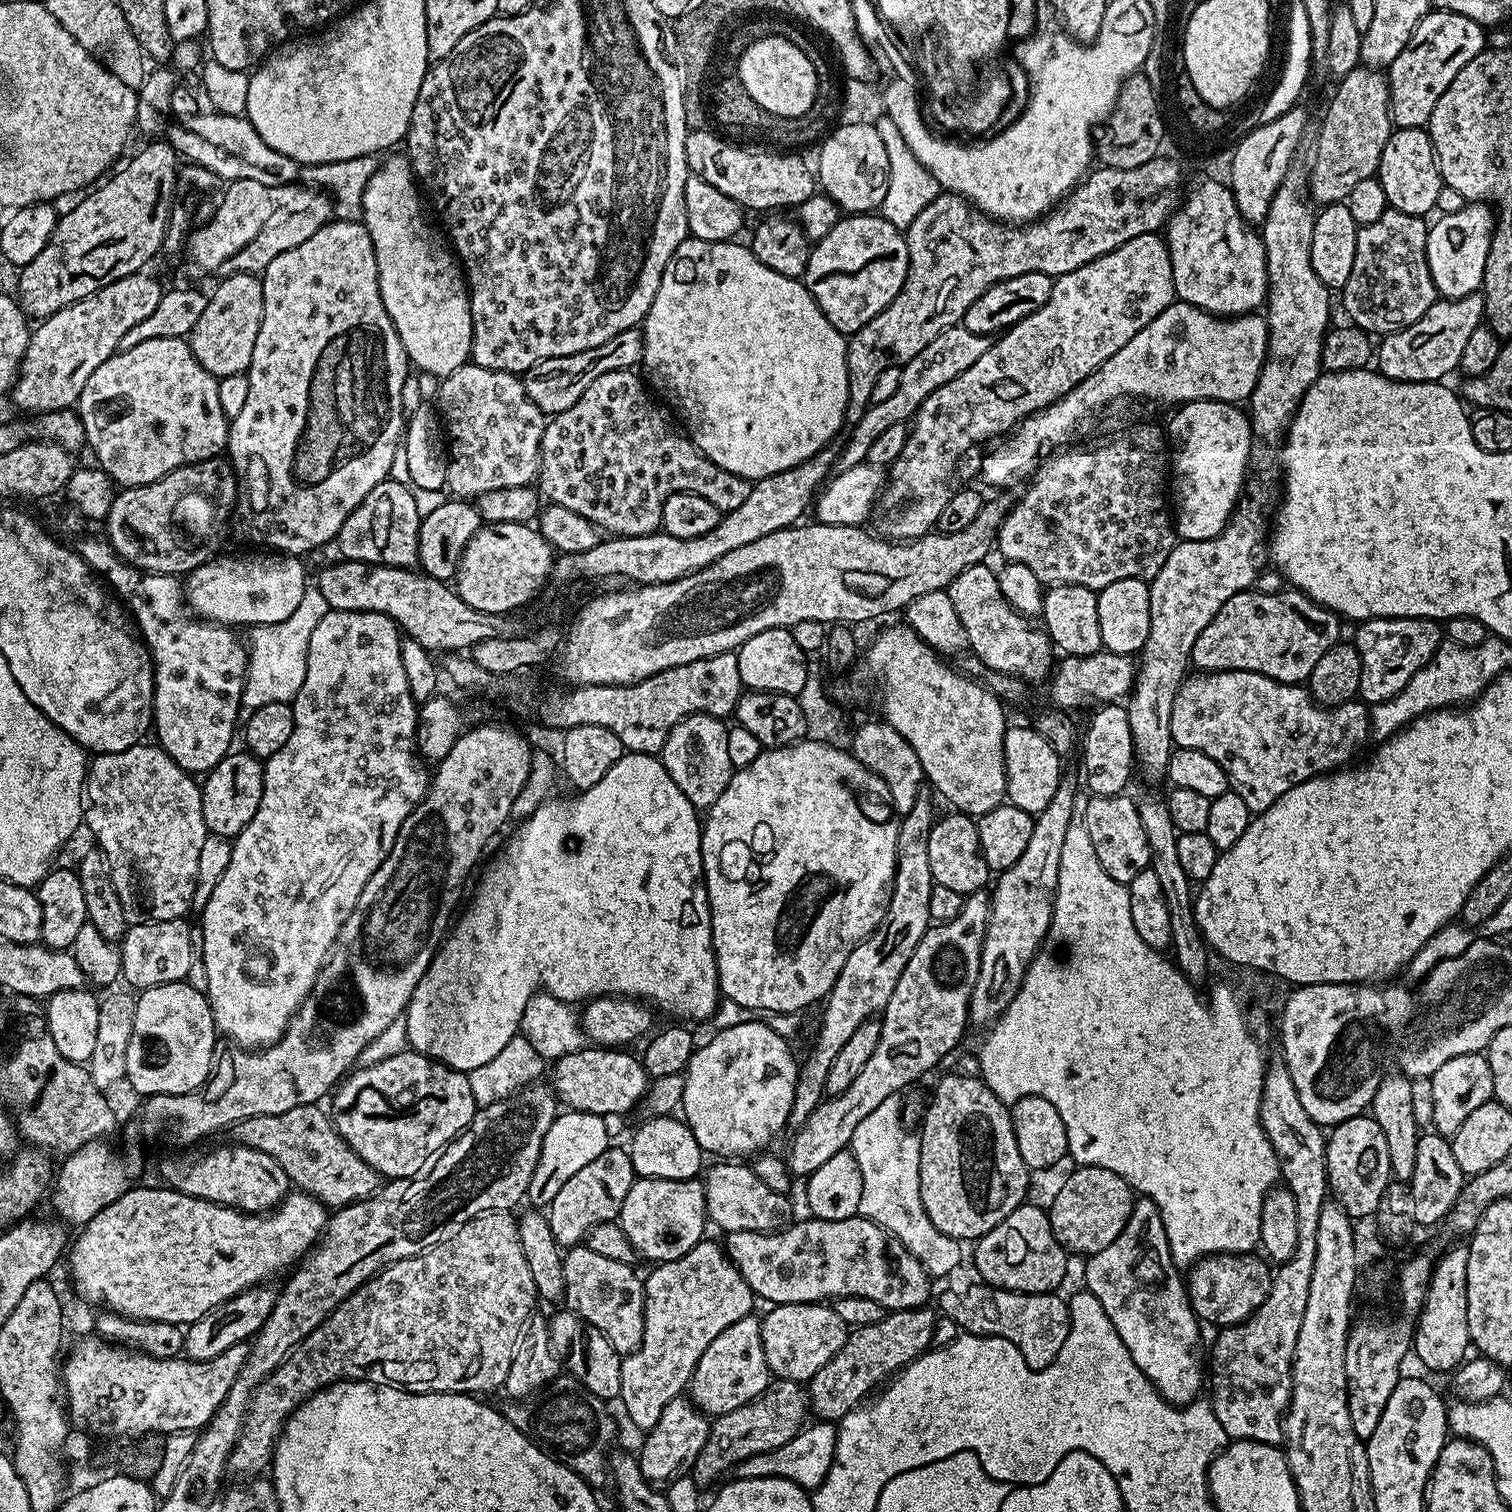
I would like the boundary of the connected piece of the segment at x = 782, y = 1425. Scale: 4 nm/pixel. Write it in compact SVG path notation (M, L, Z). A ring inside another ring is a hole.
M773 1379L761 1396L711 1421L706 1446L702 1446L702 1454L698 1454L690 1475L700 1486L714 1483L723 1472L731 1473L738 1462L786 1446L805 1427L807 1416L810 1401L805 1385L798 1380Z

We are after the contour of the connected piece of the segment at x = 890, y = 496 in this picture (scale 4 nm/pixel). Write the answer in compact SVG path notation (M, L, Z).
M1154 232L1138 234L1138 238L1130 238L1130 242L1110 250L1110 254L1102 254L1094 258L1094 262L1086 262L1086 266L1070 270L1070 274L1055 277L1050 298L1042 310L1034 310L1034 314L1007 329L999 339L989 343L986 354L982 354L970 370L958 374L958 378L946 382L946 386L938 386L934 394L924 399L911 421L906 446L902 446L902 452L890 466L890 475L870 517L875 535L885 540L903 542L917 540L933 531L946 502L950 502L952 497L952 475L956 472L956 463L975 444L1003 437L1027 416L1041 412L1055 400L1061 400L1067 392L1074 390L1074 386L1078 386L1078 382L1094 374L1106 358L1118 354L1118 350L1122 350L1122 346L1126 346L1126 342L1142 330L1142 326L1154 322L1166 306L1174 303L1175 294L1168 241Z

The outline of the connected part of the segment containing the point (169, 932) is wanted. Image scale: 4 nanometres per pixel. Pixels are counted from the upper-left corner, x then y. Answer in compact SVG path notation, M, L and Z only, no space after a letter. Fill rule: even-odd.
M181 918L149 919L148 924L129 923L123 940L119 941L122 954L122 980L123 983L129 984L125 984L129 989L143 990L186 981L187 972L198 956L198 948L194 943L194 928L193 925L191 928L188 922L187 919Z

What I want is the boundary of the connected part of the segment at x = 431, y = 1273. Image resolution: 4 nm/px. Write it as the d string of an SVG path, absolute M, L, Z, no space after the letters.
M511 1211L483 1212L480 1216L476 1216L470 1222L457 1228L455 1234L446 1242L442 1242L417 1256L389 1264L387 1268L376 1273L372 1279L367 1280L362 1287L348 1295L297 1348L293 1348L288 1357L261 1382L258 1390L254 1390L254 1394L250 1398L250 1406L246 1410L244 1425L238 1434L236 1445L232 1447L227 1471L231 1475L233 1472L234 1475L240 1476L236 1478L256 1478L267 1473L272 1463L272 1451L276 1448L276 1440L280 1437L285 1422L292 1417L292 1411L298 1406L302 1406L302 1402L306 1402L315 1392L319 1392L321 1388L329 1388L338 1380L369 1380L375 1384L403 1386L409 1392L484 1394L480 1392L492 1392L495 1388L496 1391L503 1389L506 1374L510 1374L510 1362L516 1353L516 1343L520 1341L520 1333L533 1315L534 1309L532 1307L538 1304L534 1277L530 1274L530 1266L526 1266L526 1254L522 1254L522 1242L518 1242L517 1217L512 1215Z

